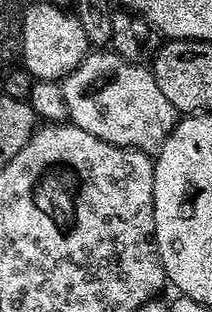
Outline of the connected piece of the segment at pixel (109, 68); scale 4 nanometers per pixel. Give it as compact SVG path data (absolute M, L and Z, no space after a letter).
M95 50L87 55L61 84L72 123L113 146L158 153L175 129L177 113L169 98L161 94L154 71L143 66L124 60L113 50Z

